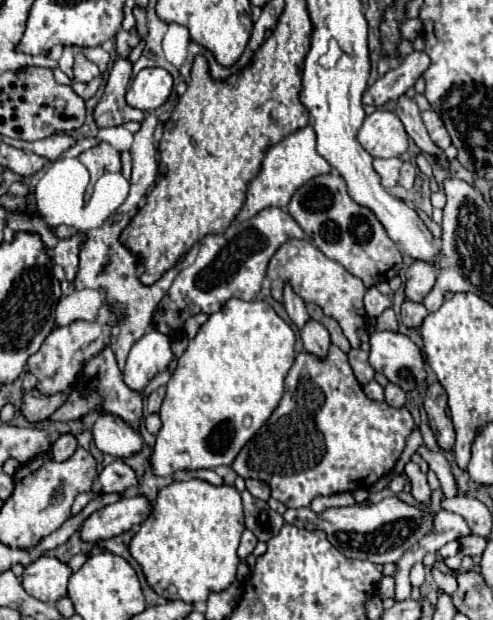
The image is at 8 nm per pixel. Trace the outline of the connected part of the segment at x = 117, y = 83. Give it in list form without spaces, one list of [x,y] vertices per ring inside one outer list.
[[[115,57],[113,69],[109,73],[109,81],[105,87],[105,95],[101,97],[95,109],[95,121],[99,127],[123,125],[127,121],[143,121],[145,111],[129,107],[125,101],[127,85],[131,81],[131,67],[133,63],[127,57]]]

